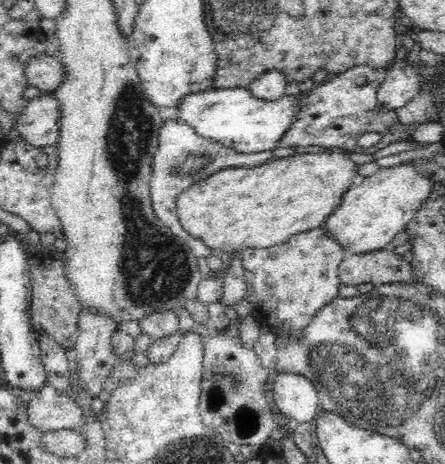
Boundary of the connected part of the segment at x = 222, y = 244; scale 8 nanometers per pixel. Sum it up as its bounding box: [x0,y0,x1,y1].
[177,149,357,254]

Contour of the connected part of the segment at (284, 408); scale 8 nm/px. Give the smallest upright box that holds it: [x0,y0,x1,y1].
[273,372,320,424]

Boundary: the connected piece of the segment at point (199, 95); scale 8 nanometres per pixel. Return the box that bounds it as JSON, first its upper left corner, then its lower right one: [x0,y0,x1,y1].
[178,88,304,154]

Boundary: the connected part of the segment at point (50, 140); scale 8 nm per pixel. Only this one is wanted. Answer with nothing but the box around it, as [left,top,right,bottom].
[13,93,61,147]

